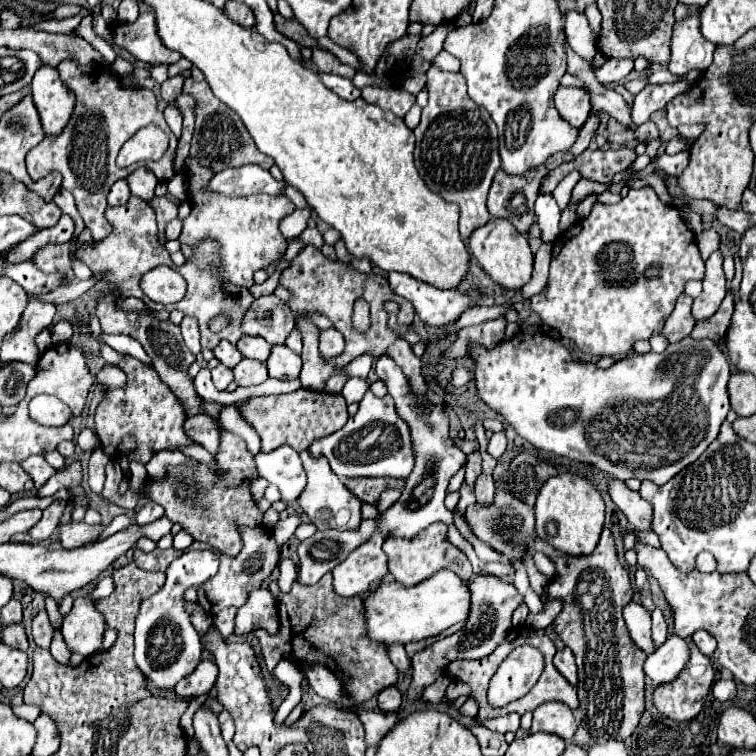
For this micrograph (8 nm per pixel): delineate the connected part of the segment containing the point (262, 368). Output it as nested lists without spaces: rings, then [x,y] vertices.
[[[243,358],[233,368],[233,372],[235,372],[235,384],[237,386],[253,386],[253,384],[261,384],[269,378],[267,376],[267,366],[263,362],[249,360],[249,358]]]

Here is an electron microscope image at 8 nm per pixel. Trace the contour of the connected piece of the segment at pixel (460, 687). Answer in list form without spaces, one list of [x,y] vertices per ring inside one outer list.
[[[453,680],[447,688],[446,697],[448,699],[456,699],[461,695],[469,695],[470,692],[471,688],[468,684],[459,682],[459,680]]]

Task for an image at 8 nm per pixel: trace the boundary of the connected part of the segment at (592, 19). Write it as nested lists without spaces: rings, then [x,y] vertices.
[[[589,4],[589,6],[585,8],[585,14],[587,14],[587,18],[589,18],[589,24],[591,24],[591,28],[593,28],[593,30],[595,30],[595,34],[599,36],[599,26],[601,26],[601,14],[599,14],[597,6],[595,6],[595,4]]]

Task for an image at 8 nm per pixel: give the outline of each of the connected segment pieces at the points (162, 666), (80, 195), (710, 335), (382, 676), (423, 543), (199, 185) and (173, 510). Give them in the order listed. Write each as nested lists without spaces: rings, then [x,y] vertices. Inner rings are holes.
[[[187,550],[167,568],[165,586],[157,594],[141,602],[139,614],[135,618],[135,662],[155,688],[173,690],[175,684],[191,674],[199,664],[203,654],[201,638],[195,632],[189,614],[185,612],[183,594],[187,588],[195,588],[203,584],[203,580],[213,578],[217,574],[217,568],[219,556],[213,550]]]
[[[63,60],[59,66],[57,66],[59,74],[61,74],[61,80],[75,92],[77,100],[75,100],[75,110],[73,110],[73,116],[69,120],[69,124],[65,126],[65,132],[57,134],[57,136],[47,136],[41,144],[37,144],[35,148],[31,148],[27,152],[27,172],[31,178],[35,180],[41,180],[47,176],[47,172],[61,172],[63,176],[63,188],[69,190],[73,196],[75,196],[75,202],[77,202],[77,208],[85,220],[85,226],[91,230],[91,236],[93,240],[103,240],[105,236],[111,234],[113,226],[105,220],[105,208],[107,208],[107,194],[109,194],[109,188],[119,180],[119,178],[127,178],[137,166],[141,164],[135,164],[131,168],[117,168],[115,166],[115,158],[117,158],[117,152],[121,150],[121,146],[137,132],[141,130],[143,126],[149,126],[149,124],[155,124],[159,126],[163,132],[171,132],[165,118],[163,118],[163,112],[157,110],[157,98],[151,90],[147,88],[139,88],[139,90],[127,90],[123,84],[121,84],[121,78],[109,68],[103,64],[103,74],[101,74],[101,64],[99,66],[79,66],[75,60]]]
[[[735,254],[735,274],[730,283],[731,291],[727,292],[721,308],[707,320],[699,320],[695,324],[690,336],[695,340],[710,339],[714,342],[721,342],[725,339],[729,322],[731,322],[731,314],[734,312],[734,297],[739,291],[740,282],[742,280],[742,260],[739,254]]]
[[[325,574],[325,578],[313,586],[301,586],[295,582],[289,594],[281,594],[277,582],[271,582],[269,590],[279,604],[279,632],[275,636],[269,636],[265,630],[253,634],[261,642],[263,658],[271,674],[281,658],[301,664],[321,664],[335,672],[347,694],[359,704],[367,702],[377,690],[385,690],[397,682],[397,668],[389,660],[385,646],[365,636],[363,598],[337,596],[331,574]]]
[[[431,524],[429,528],[425,528],[425,532],[419,532],[417,536],[413,536],[413,540],[389,536],[389,540],[385,540],[385,544],[383,544],[383,552],[387,554],[387,560],[389,560],[387,562],[389,574],[405,586],[419,584],[441,568],[453,570],[461,580],[469,580],[473,576],[473,568],[471,568],[471,562],[467,560],[467,556],[449,542],[447,524]]]
[[[191,156],[185,158],[185,166],[191,192],[189,194],[191,214],[183,220],[183,232],[179,236],[179,242],[195,248],[193,244],[205,238],[219,240],[223,244],[221,274],[235,286],[251,288],[255,284],[253,274],[257,270],[263,270],[283,258],[287,250],[287,240],[279,232],[279,222],[295,210],[295,204],[285,196],[269,196],[269,194],[253,194],[239,198],[213,194],[209,192],[207,182],[213,178],[215,172],[211,168],[201,168],[201,164],[197,164],[197,160],[193,160]]]
[[[221,428],[221,444],[219,452],[213,457],[217,463],[217,469],[213,469],[204,463],[197,467],[179,465],[167,468],[167,476],[163,480],[153,480],[149,478],[141,490],[129,488],[125,494],[119,494],[119,484],[121,480],[127,478],[123,468],[119,466],[117,460],[111,460],[107,464],[107,480],[105,488],[101,492],[101,498],[109,500],[111,504],[117,504],[125,510],[135,510],[139,496],[147,496],[149,500],[161,504],[165,508],[165,516],[171,522],[181,524],[185,532],[189,532],[195,540],[207,542],[211,548],[219,550],[221,554],[227,556],[237,556],[243,548],[241,536],[237,532],[237,524],[261,524],[263,522],[263,512],[257,508],[250,492],[250,484],[253,478],[257,478],[254,455],[245,448],[245,442],[241,436],[227,432]],[[183,482],[183,484],[199,489],[195,499],[186,499],[183,502],[175,498],[173,494],[173,484]]]

